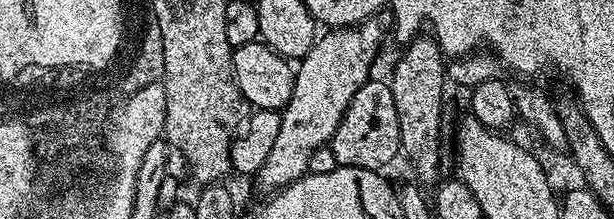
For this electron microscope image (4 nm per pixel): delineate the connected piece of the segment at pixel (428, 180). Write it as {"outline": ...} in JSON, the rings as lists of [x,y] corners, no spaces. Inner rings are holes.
{"outline":[[[420,35],[405,44],[389,85],[397,108],[401,154],[412,163],[415,180],[421,188],[433,188],[438,181],[440,150],[442,148],[441,121],[444,114],[444,83],[446,58],[435,38]]]}

